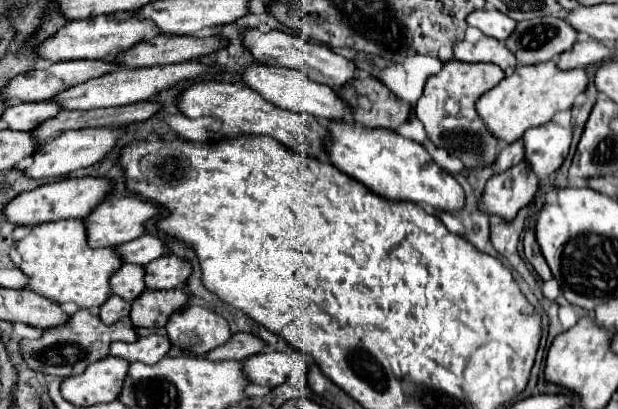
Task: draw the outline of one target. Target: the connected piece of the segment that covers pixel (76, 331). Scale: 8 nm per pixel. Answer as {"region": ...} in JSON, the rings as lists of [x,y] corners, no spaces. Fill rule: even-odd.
{"region":[[[79,310],[77,314],[71,316],[71,320],[67,324],[45,330],[45,334],[39,340],[23,340],[21,342],[21,352],[23,352],[23,358],[29,364],[29,368],[33,368],[37,372],[43,372],[43,374],[53,374],[53,376],[65,378],[65,376],[83,372],[83,368],[87,368],[91,362],[107,358],[109,344],[115,342],[115,340],[135,342],[137,332],[125,320],[119,320],[115,324],[107,326],[99,320],[99,316],[95,312]]]}

